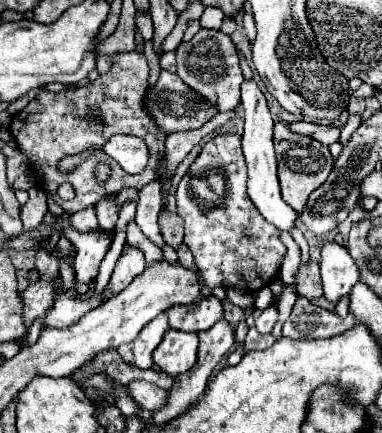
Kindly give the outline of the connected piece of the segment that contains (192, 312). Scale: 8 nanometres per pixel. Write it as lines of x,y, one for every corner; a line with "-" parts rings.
210,294
196,300
196,304
174,306
166,312
170,320
170,328
184,330
184,332
200,332
208,330
222,318
222,302

